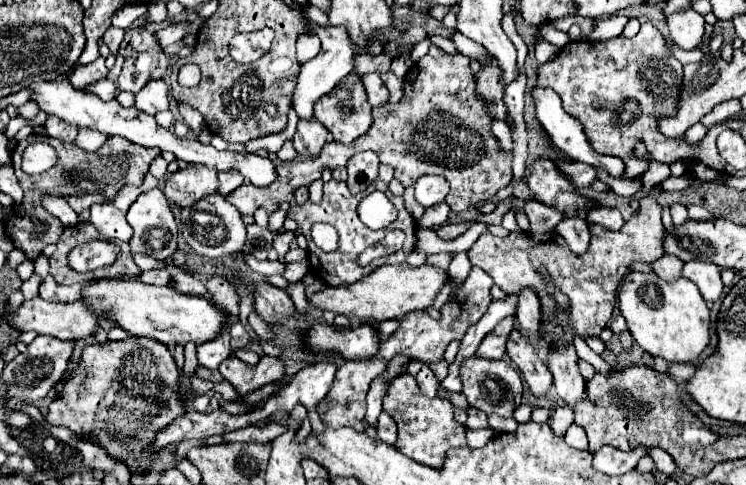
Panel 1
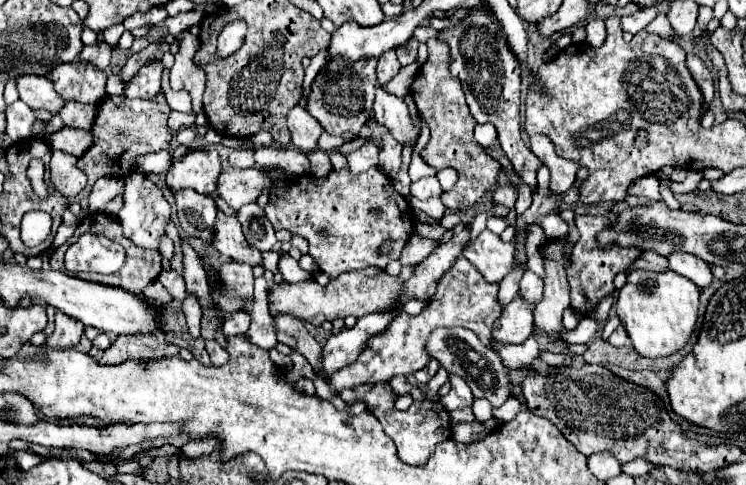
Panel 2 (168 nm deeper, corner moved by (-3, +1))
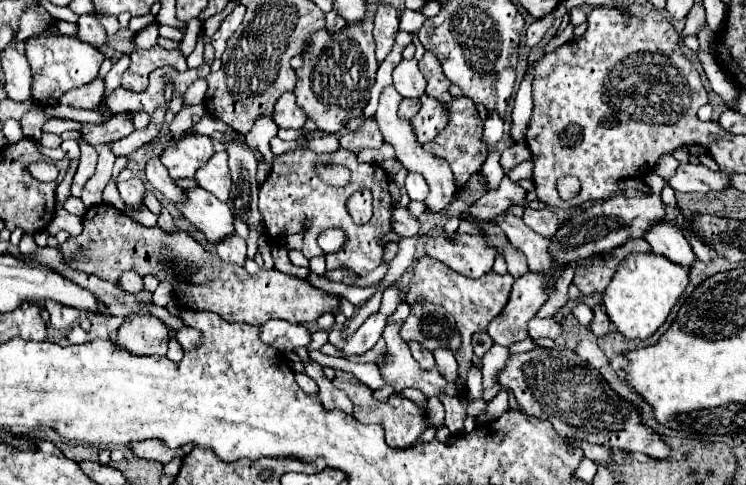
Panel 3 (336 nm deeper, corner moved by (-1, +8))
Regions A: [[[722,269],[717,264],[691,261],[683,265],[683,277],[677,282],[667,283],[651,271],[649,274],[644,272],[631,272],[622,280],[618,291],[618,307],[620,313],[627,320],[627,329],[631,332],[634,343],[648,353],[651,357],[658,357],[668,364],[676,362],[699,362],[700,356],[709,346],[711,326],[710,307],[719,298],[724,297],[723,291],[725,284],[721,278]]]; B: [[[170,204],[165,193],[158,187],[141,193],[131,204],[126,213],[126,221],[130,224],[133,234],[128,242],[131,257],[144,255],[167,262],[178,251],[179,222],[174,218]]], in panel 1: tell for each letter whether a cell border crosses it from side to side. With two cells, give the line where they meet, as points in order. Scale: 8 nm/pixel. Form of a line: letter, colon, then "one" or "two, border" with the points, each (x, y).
A: two, border (683, 277), (687, 277), (697, 286), (709, 307)
B: one

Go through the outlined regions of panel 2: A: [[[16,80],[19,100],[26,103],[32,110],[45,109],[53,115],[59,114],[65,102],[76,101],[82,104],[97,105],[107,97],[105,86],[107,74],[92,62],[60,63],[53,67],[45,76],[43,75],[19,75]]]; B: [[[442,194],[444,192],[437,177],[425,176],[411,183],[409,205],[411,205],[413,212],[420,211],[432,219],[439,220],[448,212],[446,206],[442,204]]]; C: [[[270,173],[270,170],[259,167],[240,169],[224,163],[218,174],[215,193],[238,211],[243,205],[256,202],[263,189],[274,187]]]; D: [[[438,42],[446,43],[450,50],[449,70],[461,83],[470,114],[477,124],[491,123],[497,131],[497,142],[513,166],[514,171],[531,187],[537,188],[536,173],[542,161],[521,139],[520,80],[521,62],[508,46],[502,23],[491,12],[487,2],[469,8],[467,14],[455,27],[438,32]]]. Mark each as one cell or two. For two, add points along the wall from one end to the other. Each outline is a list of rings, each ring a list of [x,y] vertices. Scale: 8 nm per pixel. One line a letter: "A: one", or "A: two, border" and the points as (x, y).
A: two, border (45, 75), (52, 83), (53, 88), (65, 101)
B: two, border (411, 196), (420, 199), (435, 195), (440, 196)
C: one
D: one

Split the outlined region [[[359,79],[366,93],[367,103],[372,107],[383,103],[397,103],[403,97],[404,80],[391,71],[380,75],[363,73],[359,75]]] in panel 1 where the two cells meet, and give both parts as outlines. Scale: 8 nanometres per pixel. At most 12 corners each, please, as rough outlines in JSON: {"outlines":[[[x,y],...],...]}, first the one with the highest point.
{"outlines":[[[391,71],[380,74],[389,91],[388,103],[403,97],[404,80]],[[377,73],[359,75],[367,103],[388,103],[389,91]]]}

